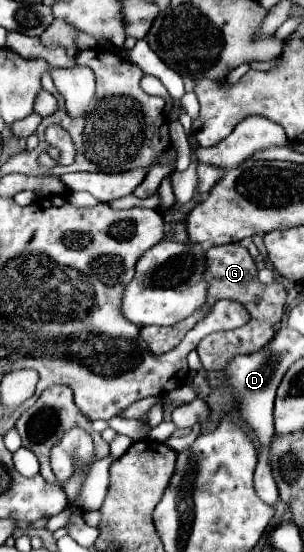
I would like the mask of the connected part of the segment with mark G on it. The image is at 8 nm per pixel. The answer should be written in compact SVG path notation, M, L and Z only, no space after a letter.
M229 243L229 245L219 245L219 247L211 247L207 251L207 273L205 279L211 283L209 287L209 297L207 301L219 301L219 299L233 299L243 303L243 307L251 313L251 321L239 329L233 331L221 331L221 333L213 333L209 337L205 337L199 347L197 353L201 357L203 369L205 371L221 371L223 365L227 365L235 355L247 355L247 353L255 353L261 347L265 347L271 337L275 335L273 325L281 323L283 319L283 311L285 311L285 299L287 299L287 291L279 281L273 281L271 285L265 285L257 279L257 265L255 259L249 255L249 251L241 245Z

